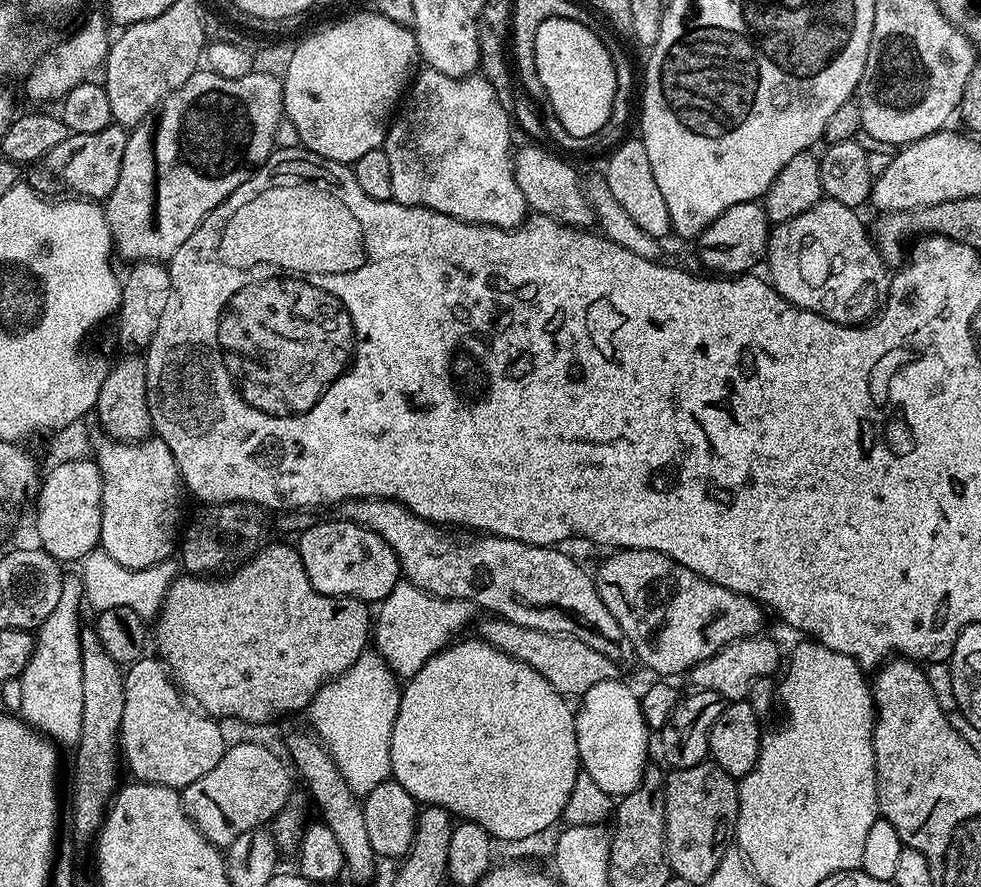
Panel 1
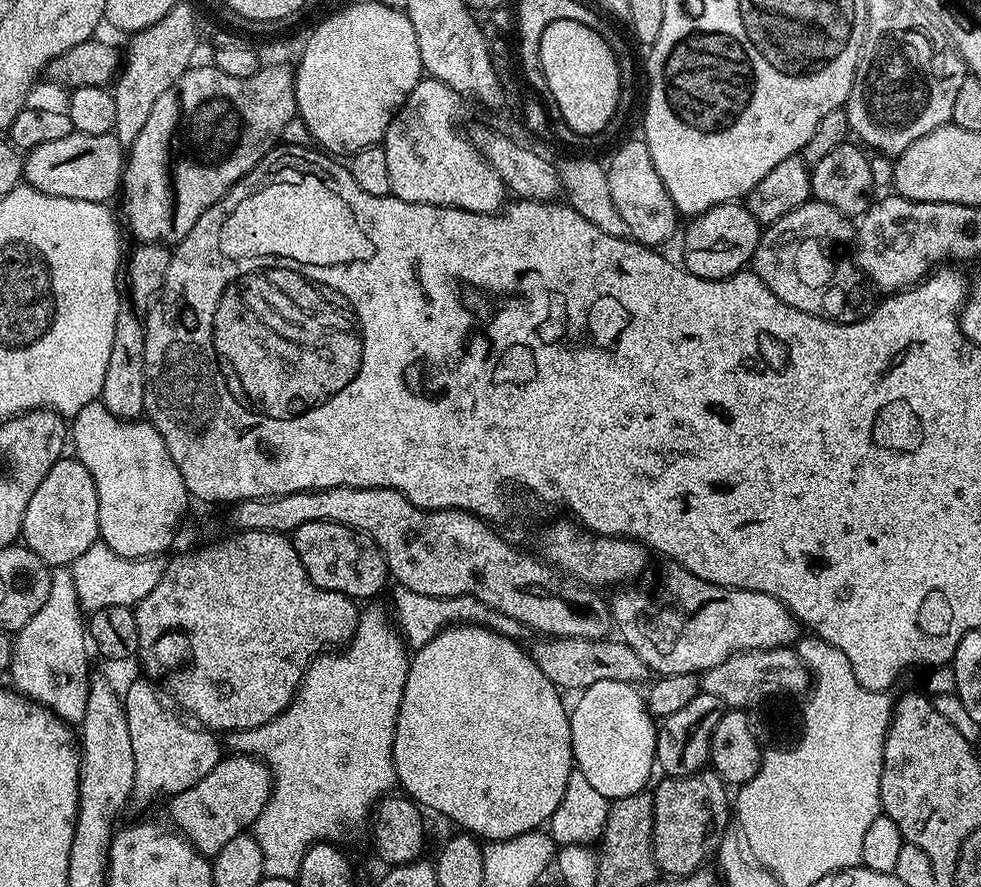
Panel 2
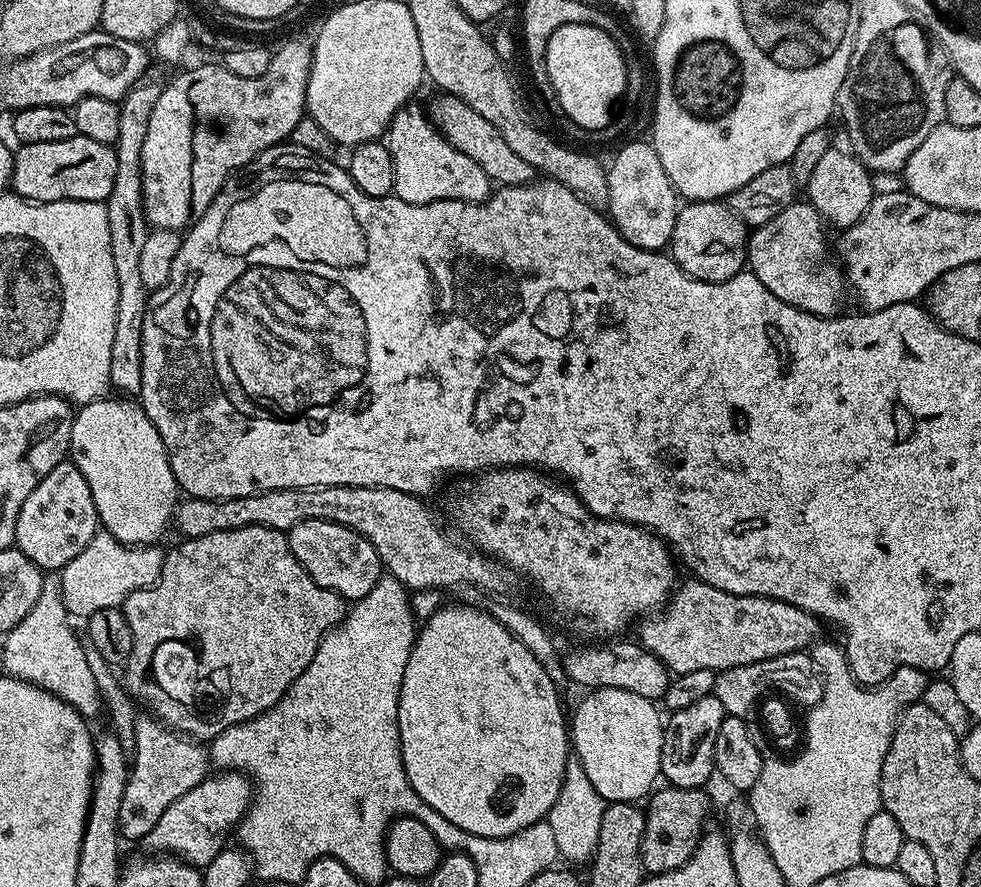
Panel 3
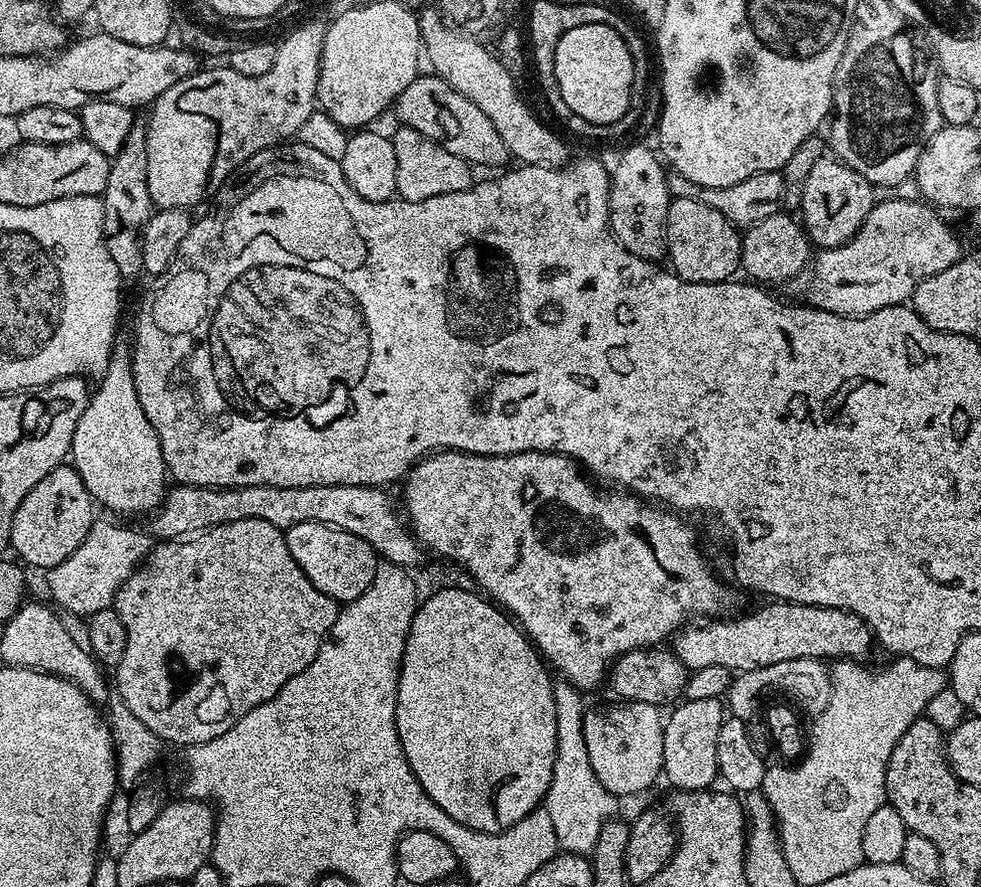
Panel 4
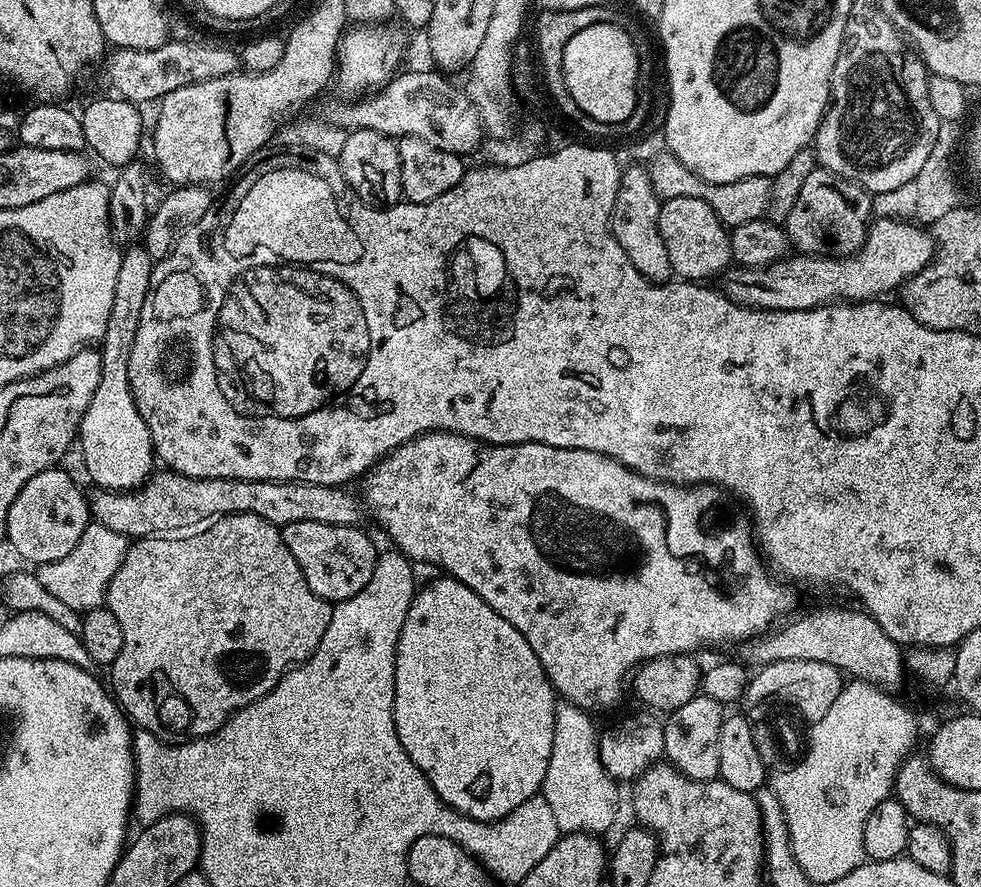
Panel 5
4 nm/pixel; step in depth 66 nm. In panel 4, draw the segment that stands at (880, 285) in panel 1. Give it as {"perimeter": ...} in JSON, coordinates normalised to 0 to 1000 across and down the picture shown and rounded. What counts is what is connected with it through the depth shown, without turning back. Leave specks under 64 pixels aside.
{"perimeter":[[[803,237],[785,241],[785,246],[777,246],[777,250],[769,250],[769,255],[757,258],[754,267],[754,301],[757,310],[779,322],[799,320],[811,310],[814,312],[825,301],[829,284],[819,251]]]}

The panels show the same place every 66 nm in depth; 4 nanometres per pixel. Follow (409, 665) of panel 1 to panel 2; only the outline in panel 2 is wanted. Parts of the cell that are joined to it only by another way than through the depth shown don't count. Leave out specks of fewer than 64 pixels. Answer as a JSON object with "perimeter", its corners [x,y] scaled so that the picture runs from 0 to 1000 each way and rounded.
{"perimeter":[[[407,661],[401,664],[398,694],[415,729],[420,733],[434,728],[451,709],[460,708],[463,703],[481,703],[484,708],[498,708],[502,713],[519,717],[527,724],[540,713],[535,703],[528,701],[528,697],[520,697],[520,692],[512,692],[495,683],[495,679],[487,679],[487,674],[482,672],[435,672],[422,670]]]}

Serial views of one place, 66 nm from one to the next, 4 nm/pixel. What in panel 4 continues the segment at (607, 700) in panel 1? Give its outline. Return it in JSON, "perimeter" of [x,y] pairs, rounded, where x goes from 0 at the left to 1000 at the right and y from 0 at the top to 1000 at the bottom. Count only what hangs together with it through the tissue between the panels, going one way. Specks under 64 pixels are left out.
{"perimeter":[[[628,791],[625,798],[613,803],[596,802],[595,831],[597,850],[601,850],[601,864],[610,873],[610,882],[622,891],[629,900],[656,893],[669,878],[674,878],[677,856],[675,855],[675,832],[678,808],[674,799],[659,791]]]}

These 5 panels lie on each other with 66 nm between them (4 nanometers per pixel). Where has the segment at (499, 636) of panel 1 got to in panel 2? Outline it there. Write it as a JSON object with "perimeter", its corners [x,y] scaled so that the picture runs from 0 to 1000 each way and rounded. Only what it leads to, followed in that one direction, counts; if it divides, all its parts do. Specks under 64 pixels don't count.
{"perimeter":[[[569,717],[551,722],[555,722],[551,726],[540,731],[541,742],[548,755],[552,755],[552,760],[557,760],[557,764],[561,764],[561,769],[572,778],[594,778],[606,773],[606,769],[615,767],[651,772],[652,766],[659,761],[654,742],[650,742],[650,737],[646,737],[642,727],[631,719],[598,722],[584,717]]]}

